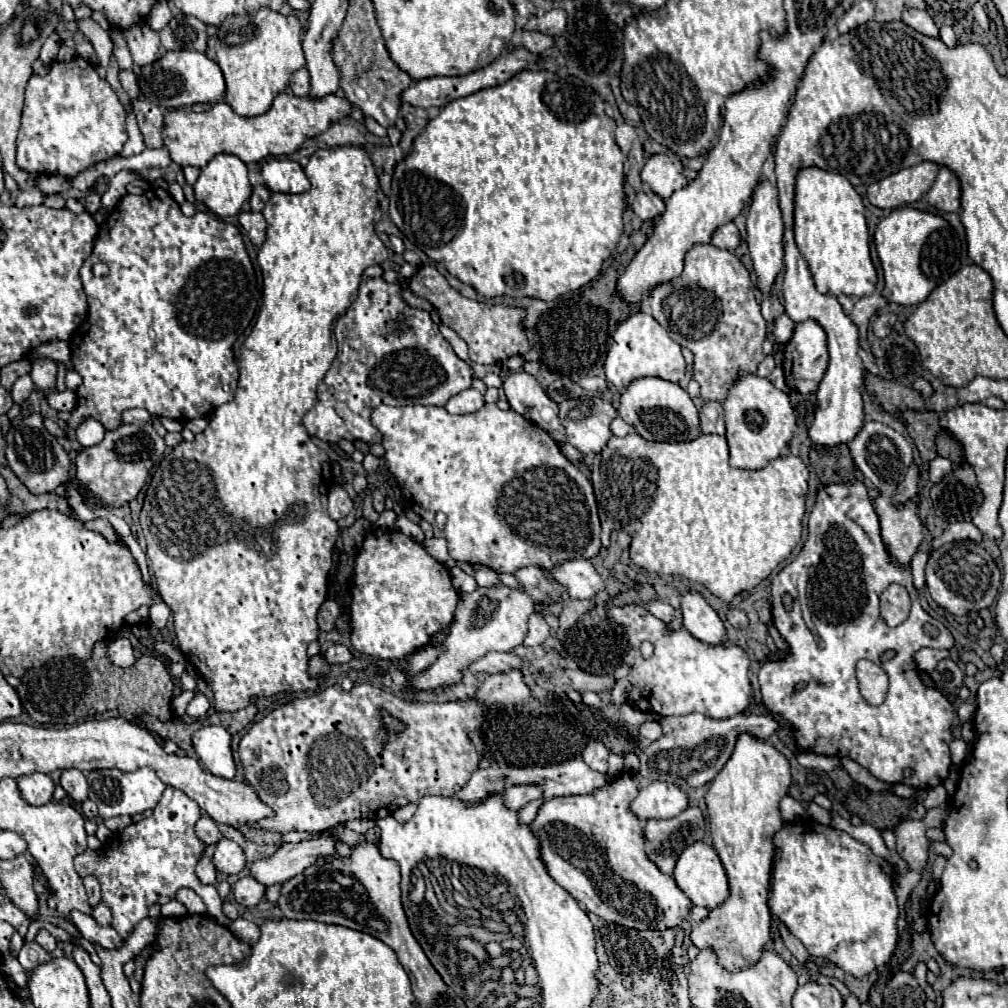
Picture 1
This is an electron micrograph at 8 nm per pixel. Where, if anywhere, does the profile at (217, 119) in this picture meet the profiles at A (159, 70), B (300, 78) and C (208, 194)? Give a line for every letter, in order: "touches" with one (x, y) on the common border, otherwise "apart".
A: touches (177, 108)
B: touches (300, 96)
C: touches (226, 153)

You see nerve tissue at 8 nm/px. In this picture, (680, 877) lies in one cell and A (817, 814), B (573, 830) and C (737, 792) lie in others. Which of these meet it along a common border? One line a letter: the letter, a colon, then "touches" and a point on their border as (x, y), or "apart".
A: apart
B: touches (682, 890)
C: touches (726, 875)

